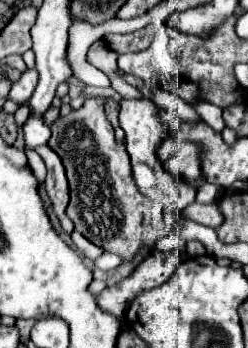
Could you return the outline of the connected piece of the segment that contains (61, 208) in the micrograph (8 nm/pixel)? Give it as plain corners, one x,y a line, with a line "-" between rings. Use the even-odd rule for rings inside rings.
45,144
45,146
39,146
35,150
43,162
47,164
47,180
45,180
45,190
47,190
47,196
51,198
51,204
53,204
53,212
57,214
59,222
61,222
61,228
71,234
73,232
73,222
67,218
65,214
65,208
69,204
69,182
67,182
67,176
65,176
65,166
61,162
61,158

